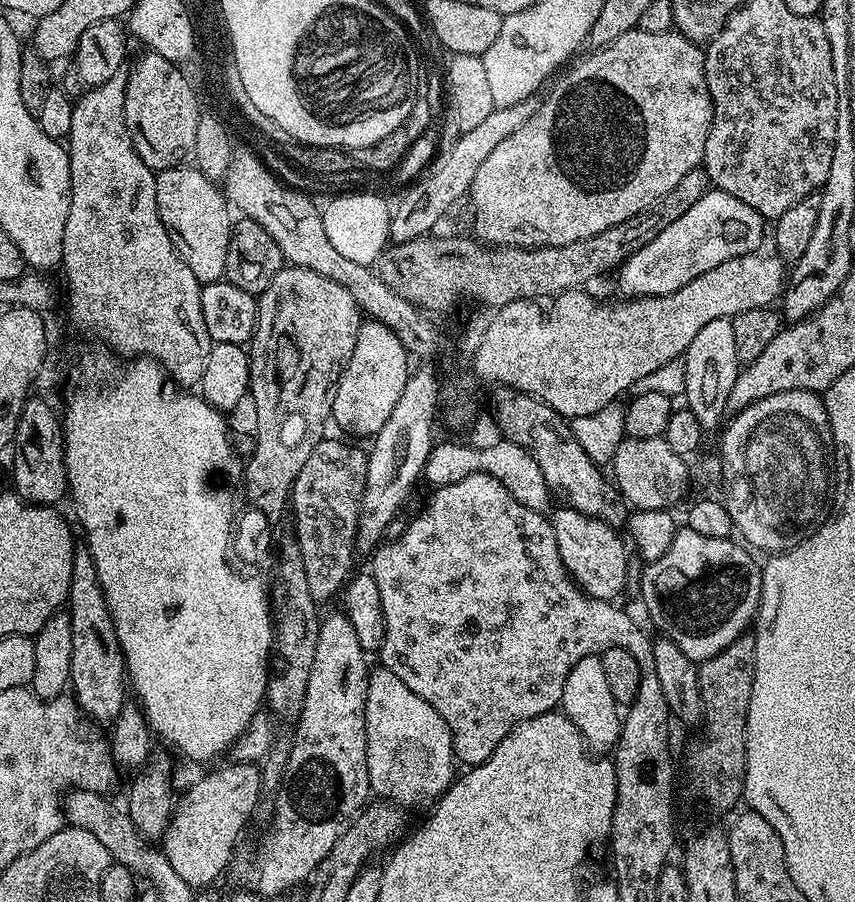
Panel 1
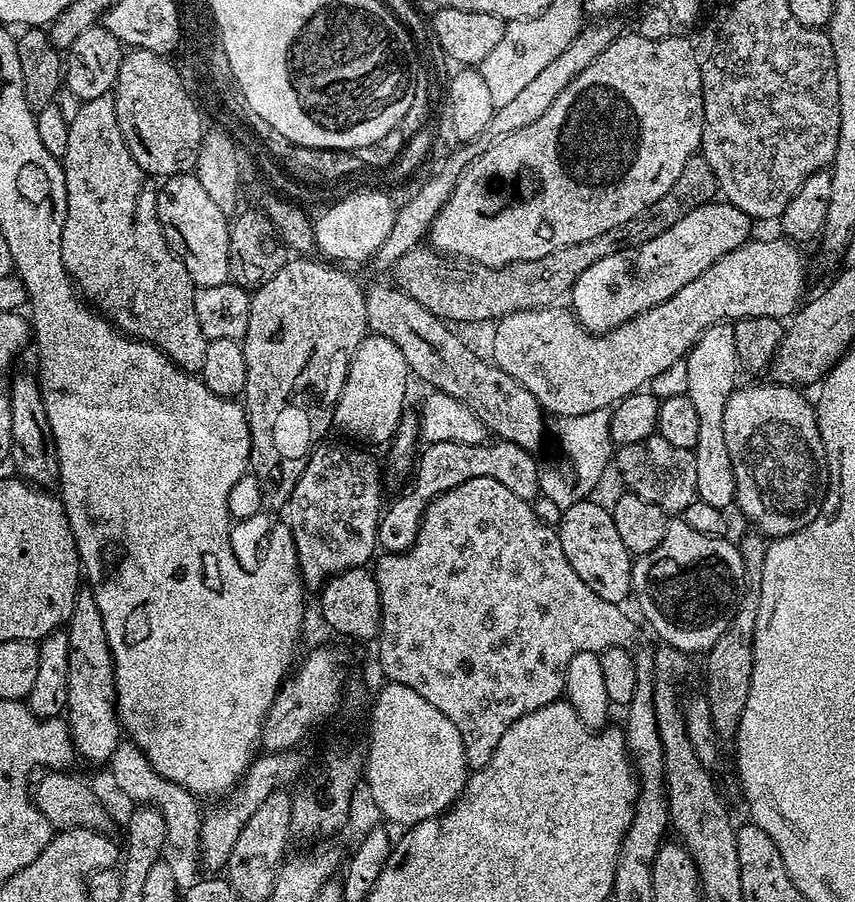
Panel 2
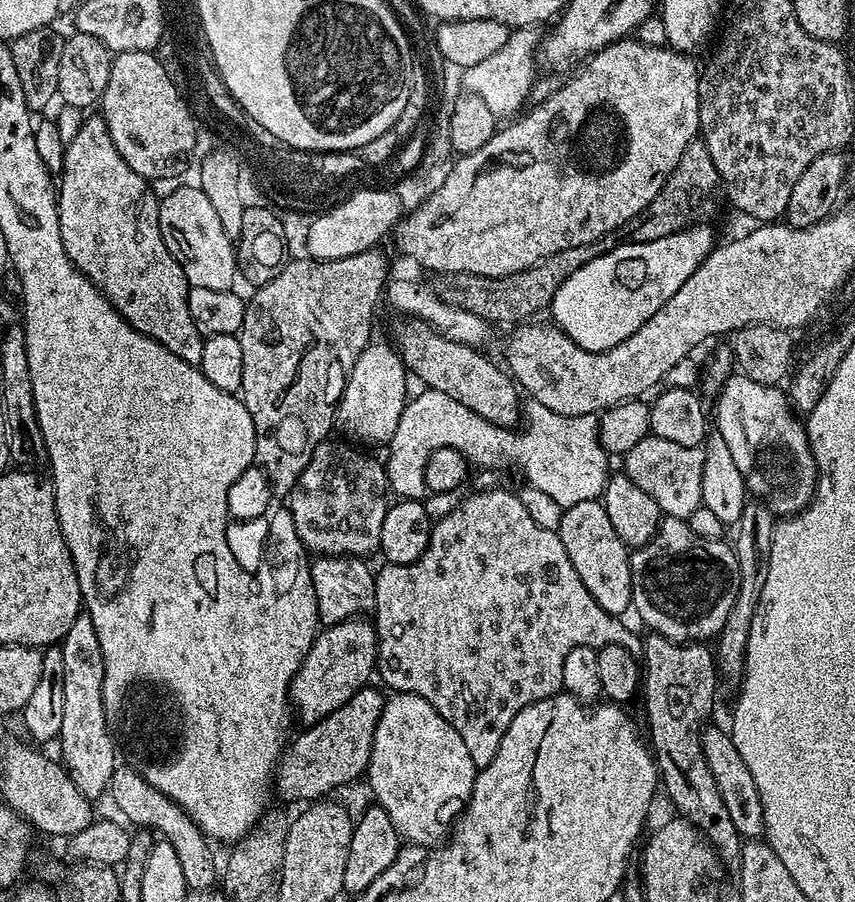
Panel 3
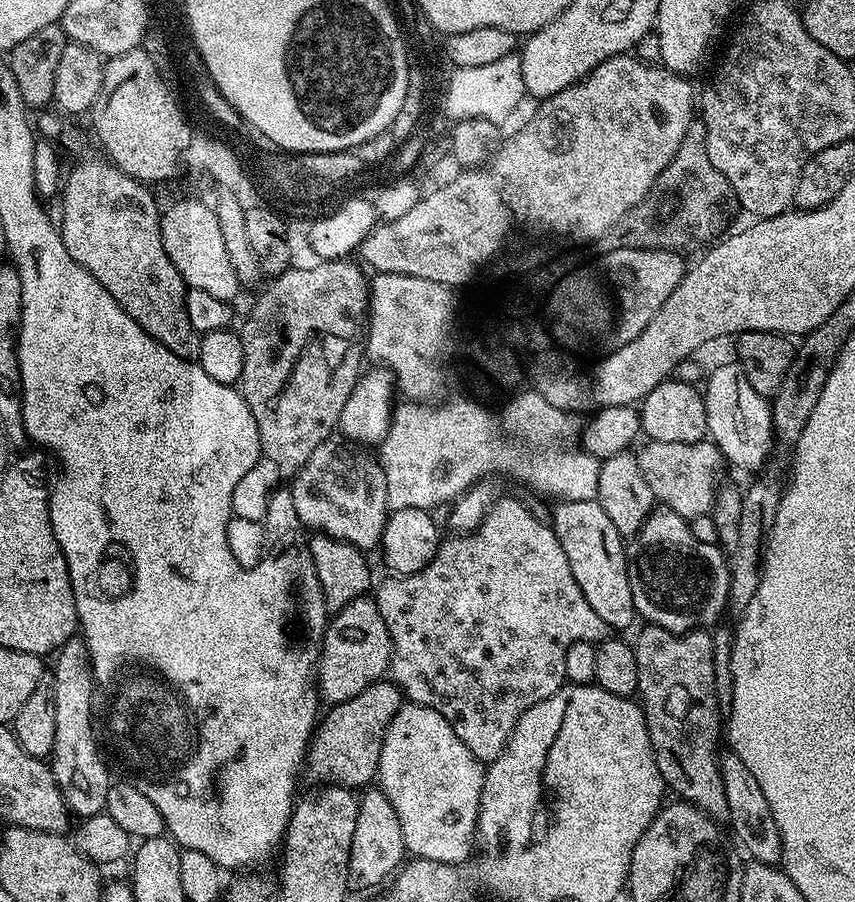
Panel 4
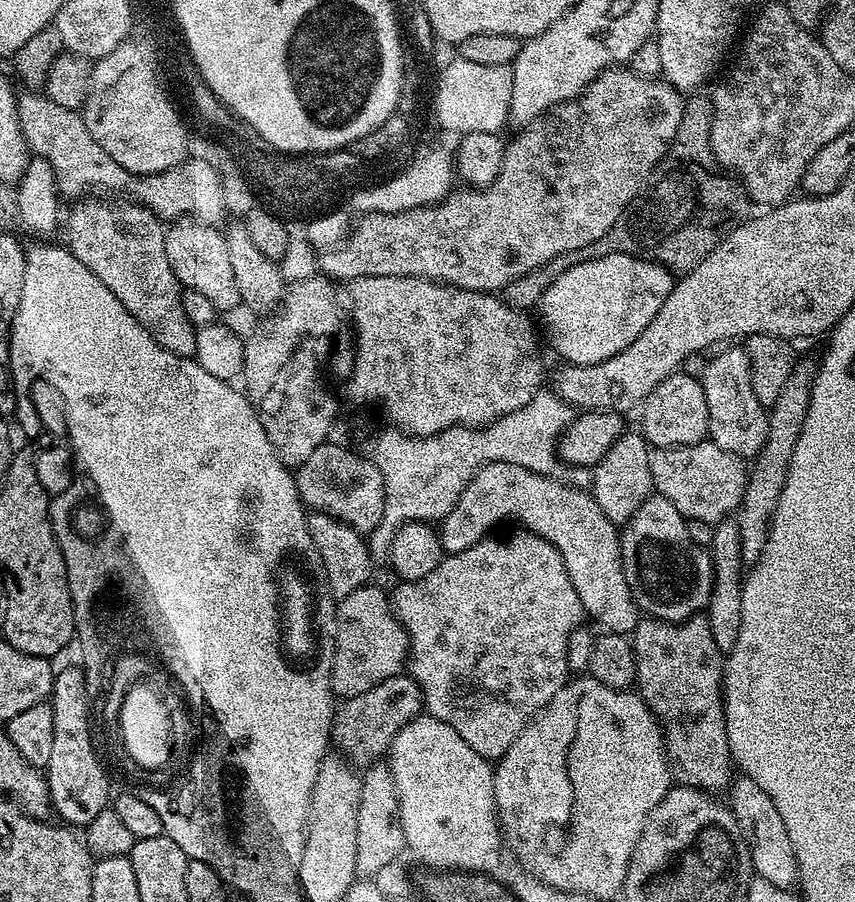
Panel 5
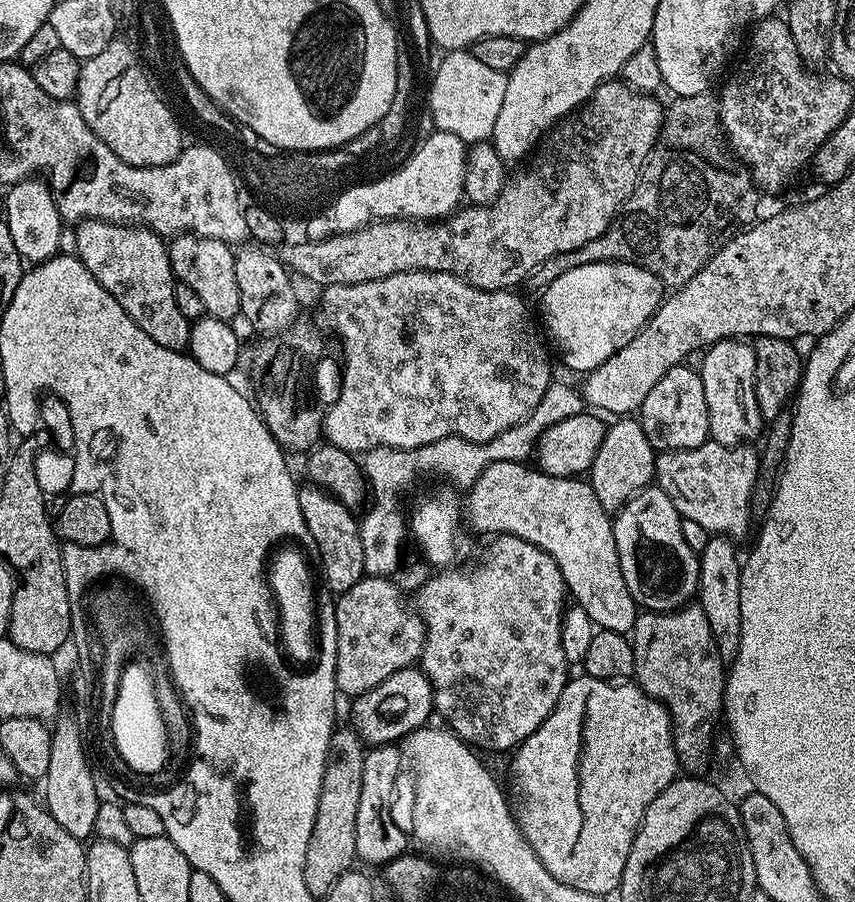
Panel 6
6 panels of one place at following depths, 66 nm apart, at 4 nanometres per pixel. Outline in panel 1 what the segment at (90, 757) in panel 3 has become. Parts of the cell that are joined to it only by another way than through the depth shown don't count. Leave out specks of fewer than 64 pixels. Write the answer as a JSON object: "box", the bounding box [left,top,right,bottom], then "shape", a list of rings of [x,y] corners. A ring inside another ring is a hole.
{"box":[66,546,126,722],"shape":[[[84,546],[77,547],[74,554],[66,611],[70,618],[70,626],[74,630],[74,655],[70,658],[70,684],[74,689],[74,699],[85,717],[96,722],[115,721],[126,703],[124,655],[120,649],[118,634],[114,630],[114,622],[110,618],[110,610],[106,606],[104,591],[96,577],[92,555]]]}

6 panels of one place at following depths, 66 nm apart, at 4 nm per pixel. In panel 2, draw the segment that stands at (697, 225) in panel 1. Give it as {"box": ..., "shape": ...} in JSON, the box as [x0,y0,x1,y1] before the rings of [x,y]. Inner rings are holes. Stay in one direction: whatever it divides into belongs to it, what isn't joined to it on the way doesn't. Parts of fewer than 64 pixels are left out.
{"box":[570,203,753,334],"shape":[[[730,203],[698,206],[690,210],[686,218],[678,218],[670,230],[662,230],[658,238],[650,238],[650,242],[633,248],[621,248],[602,258],[602,262],[594,262],[594,266],[574,282],[570,293],[571,311],[576,321],[593,334],[622,326],[627,320],[666,302],[666,298],[678,294],[686,282],[694,282],[698,274],[710,270],[718,258],[745,244],[753,235],[752,227],[752,217]]]}

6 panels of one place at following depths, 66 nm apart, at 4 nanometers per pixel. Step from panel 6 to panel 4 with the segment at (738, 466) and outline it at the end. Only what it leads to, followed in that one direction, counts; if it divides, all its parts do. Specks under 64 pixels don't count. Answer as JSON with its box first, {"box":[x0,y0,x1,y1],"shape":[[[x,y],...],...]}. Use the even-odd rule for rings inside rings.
{"box":[635,438,726,522],"shape":[[[705,438],[693,444],[648,440],[645,445],[641,452],[635,453],[635,458],[642,470],[642,478],[646,478],[650,490],[654,490],[657,501],[689,522],[696,516],[709,515],[722,484],[720,471],[726,468],[724,455],[711,439]]]}

